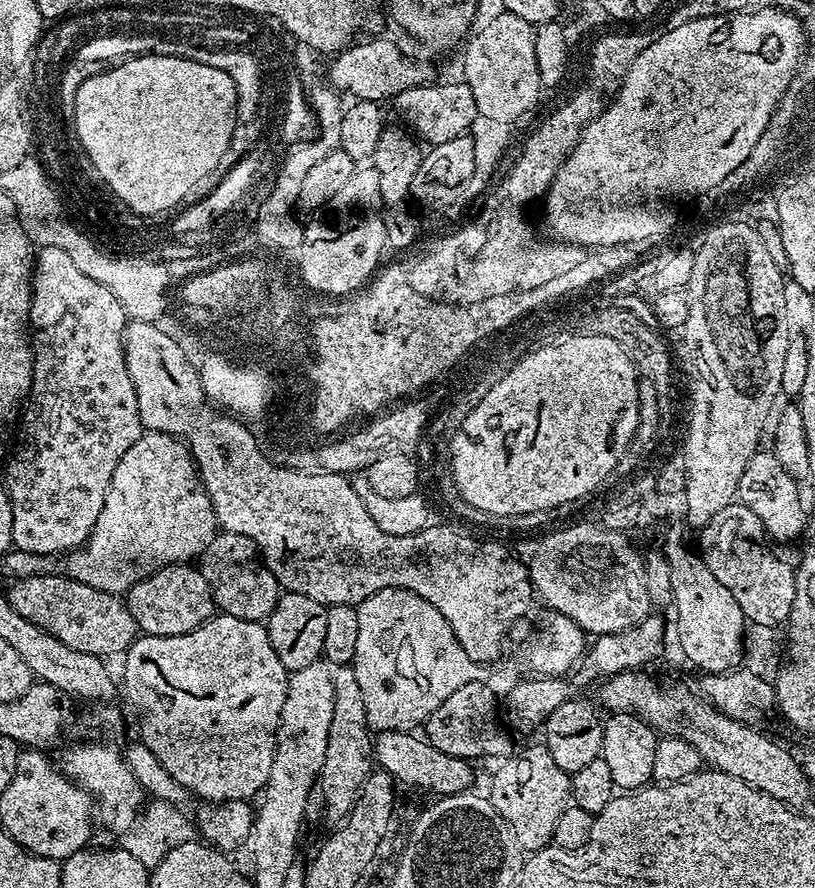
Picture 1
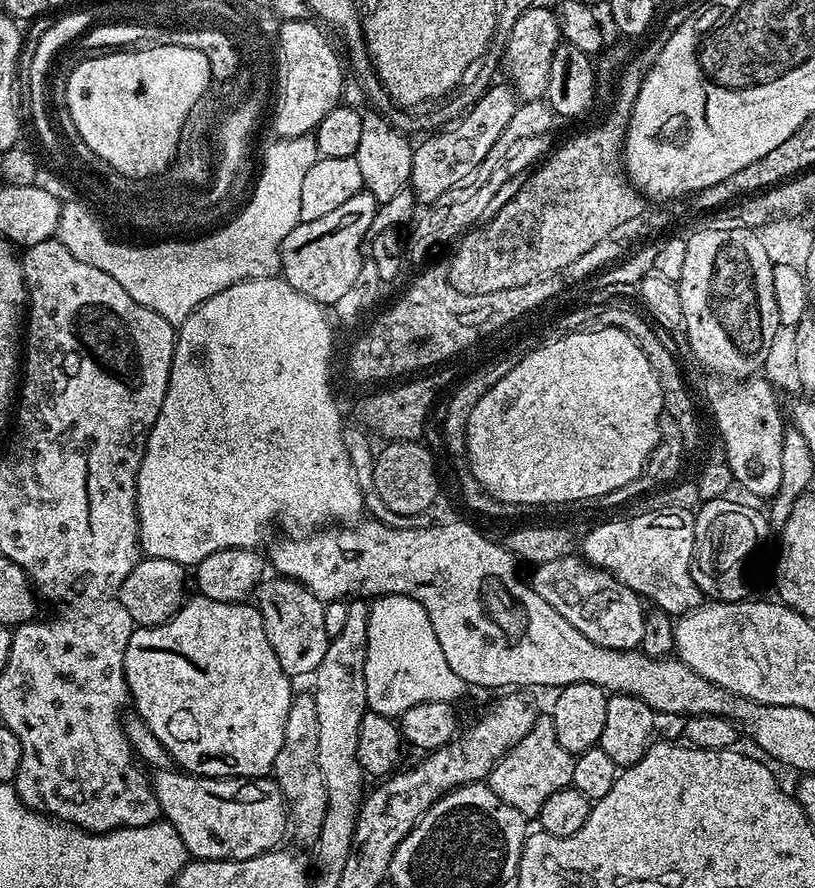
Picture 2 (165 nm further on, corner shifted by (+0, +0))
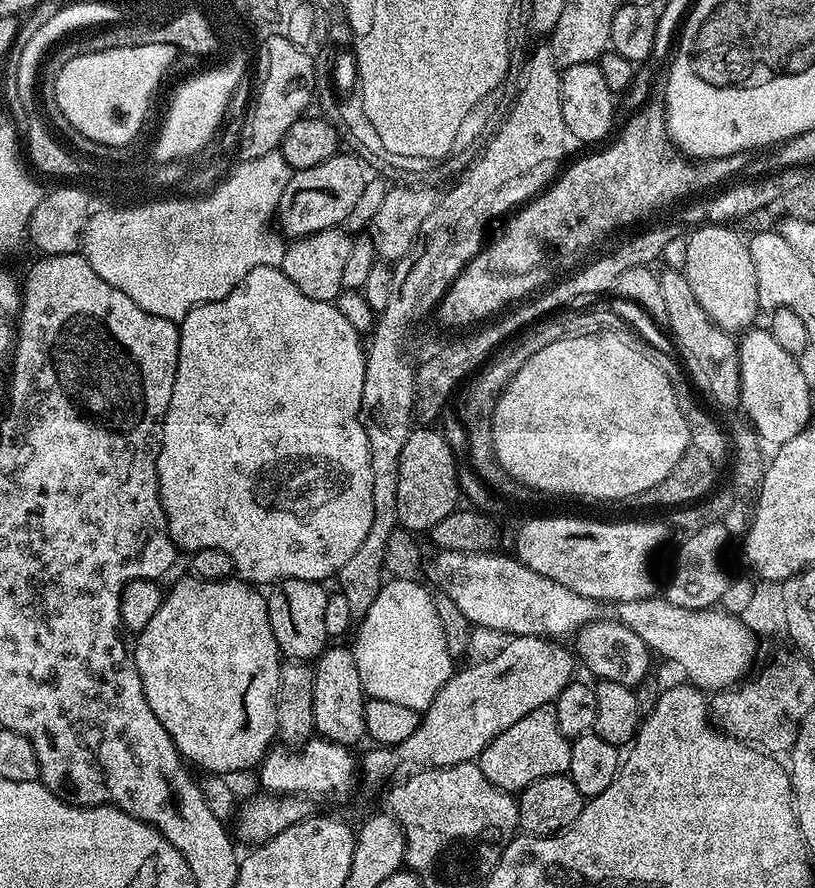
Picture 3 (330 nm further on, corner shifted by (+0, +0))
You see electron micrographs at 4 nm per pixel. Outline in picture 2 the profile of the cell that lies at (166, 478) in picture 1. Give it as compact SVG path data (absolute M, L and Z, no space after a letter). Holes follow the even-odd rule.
M274 275L267 276L266 278L243 280L226 290L222 290L218 294L214 294L214 298L210 298L206 302L199 304L184 319L183 324L179 325L176 333L176 349L174 350L174 358L170 366L170 378L166 386L166 394L162 398L162 410L158 410L158 418L154 418L154 426L148 435L146 450L142 458L142 466L138 470L138 478L136 479L136 513L138 514L138 522L140 523L140 551L145 557L166 558L170 562L178 562L185 566L195 566L202 562L202 558L206 558L218 550L226 550L227 548L259 549L261 547L259 544L267 538L268 531L272 528L272 523L276 523L284 531L281 533L297 537L307 536L325 526L351 526L365 515L364 491L358 486L356 468L350 462L350 454L344 441L346 428L345 425L340 425L340 412L336 409L335 398L332 397L332 328L328 325L328 320L324 317L324 312L325 309L317 304L315 300L310 299L309 296L302 294L298 290L294 290L294 286L290 286L287 280L281 278L279 275Z

